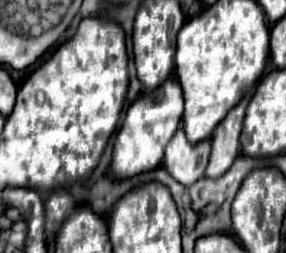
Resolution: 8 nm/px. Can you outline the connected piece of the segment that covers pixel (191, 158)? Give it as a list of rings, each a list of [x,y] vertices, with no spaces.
[[[180,128],[166,146],[162,166],[170,172],[170,176],[174,176],[174,180],[178,180],[184,186],[190,186],[204,176],[208,158],[210,158],[210,140],[190,144],[186,140],[184,130]]]

